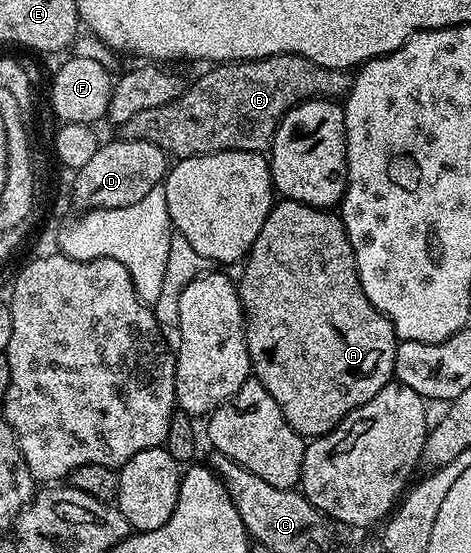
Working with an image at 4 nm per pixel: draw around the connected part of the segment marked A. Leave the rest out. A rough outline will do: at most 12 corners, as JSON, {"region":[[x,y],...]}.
{"region":[[278,199],[243,267],[252,375],[300,436],[391,383],[336,211]]}

